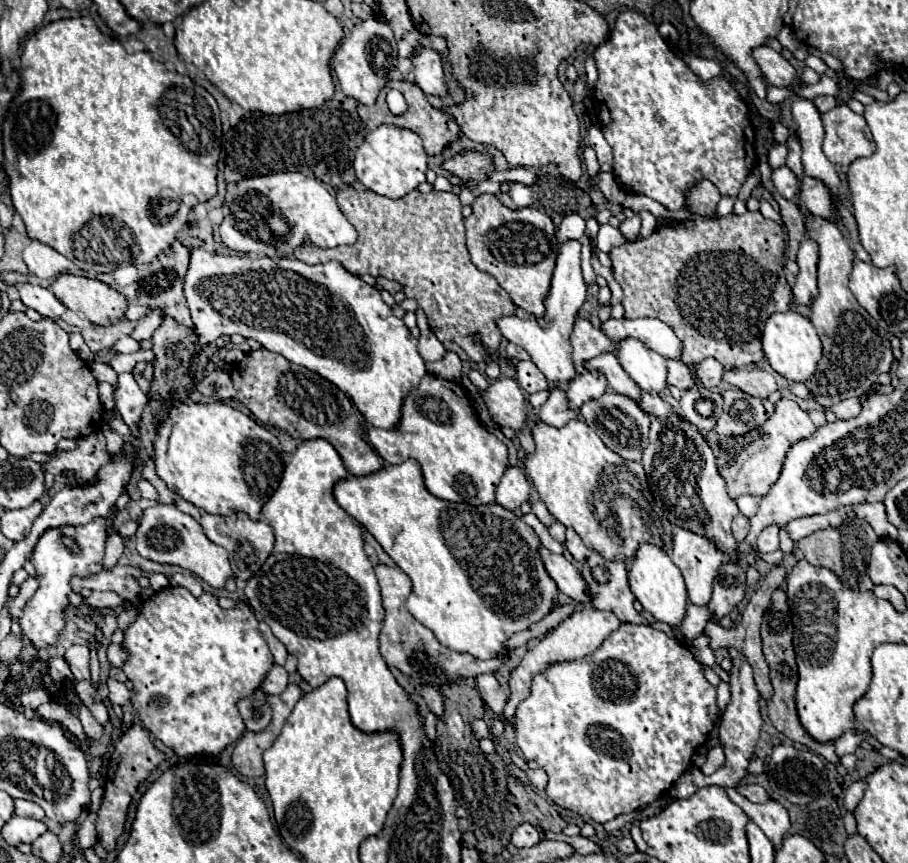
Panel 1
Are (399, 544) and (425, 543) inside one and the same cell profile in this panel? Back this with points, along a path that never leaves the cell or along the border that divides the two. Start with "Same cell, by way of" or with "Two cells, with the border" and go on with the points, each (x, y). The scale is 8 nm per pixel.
Same cell, by way of (412, 539)

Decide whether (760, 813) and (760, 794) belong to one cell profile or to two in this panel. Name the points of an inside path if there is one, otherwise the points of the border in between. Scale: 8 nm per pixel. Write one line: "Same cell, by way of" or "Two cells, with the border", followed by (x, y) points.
Two cells, with the border (735, 787), (736, 790), (742, 796), (745, 796), (746, 798), (748, 798), (748, 800), (750, 800), (750, 802), (753, 803), (766, 803), (771, 798)

